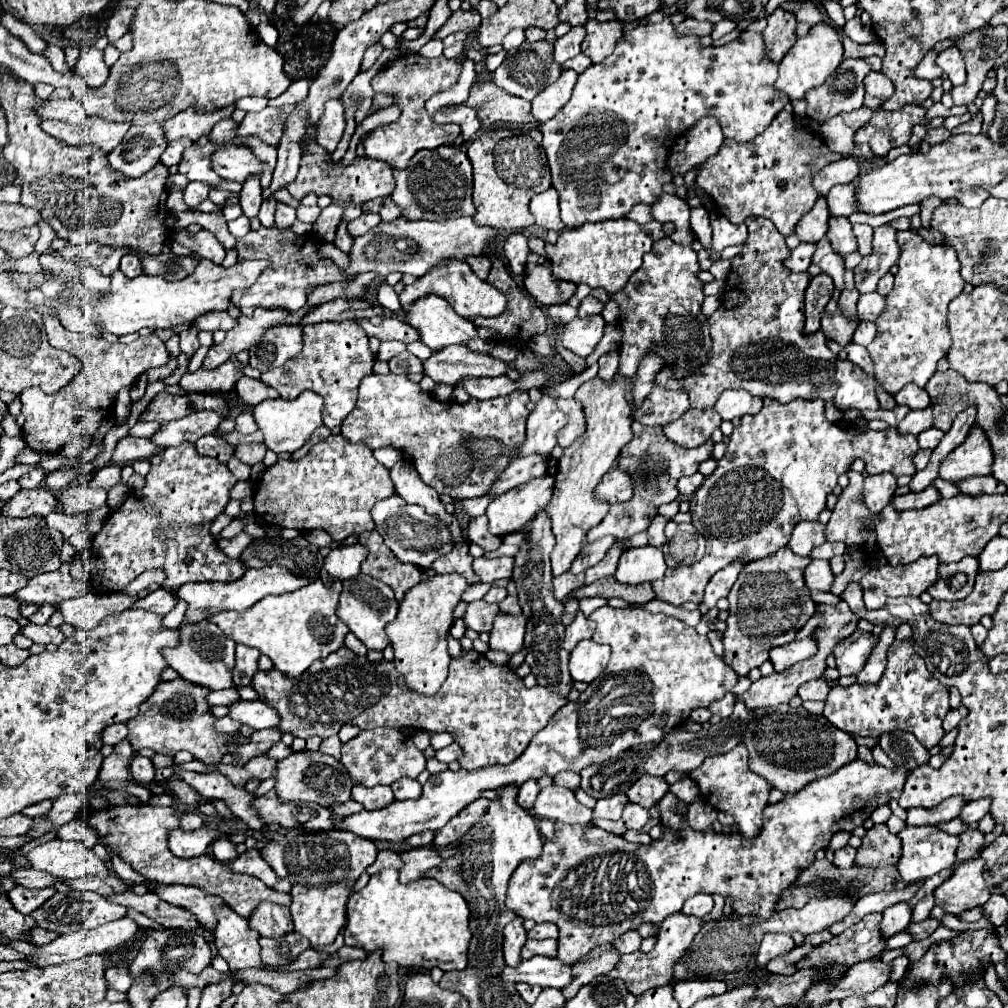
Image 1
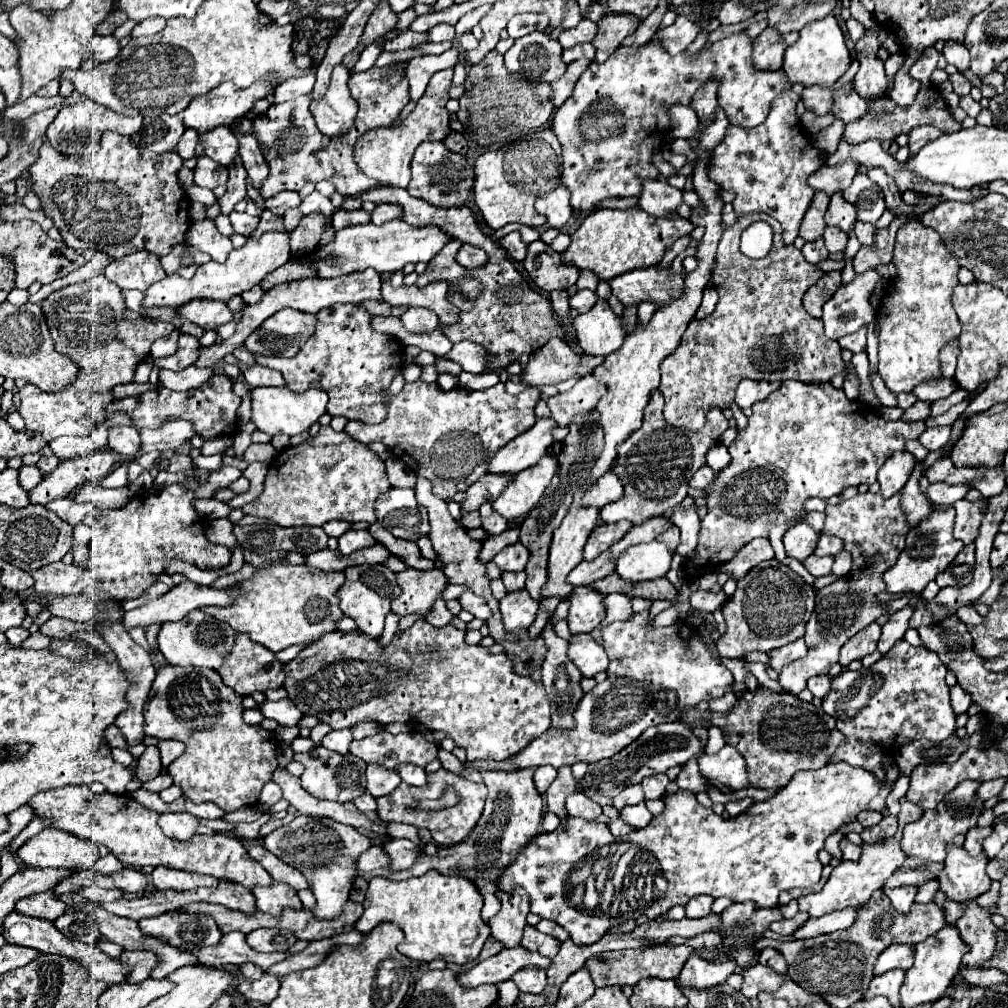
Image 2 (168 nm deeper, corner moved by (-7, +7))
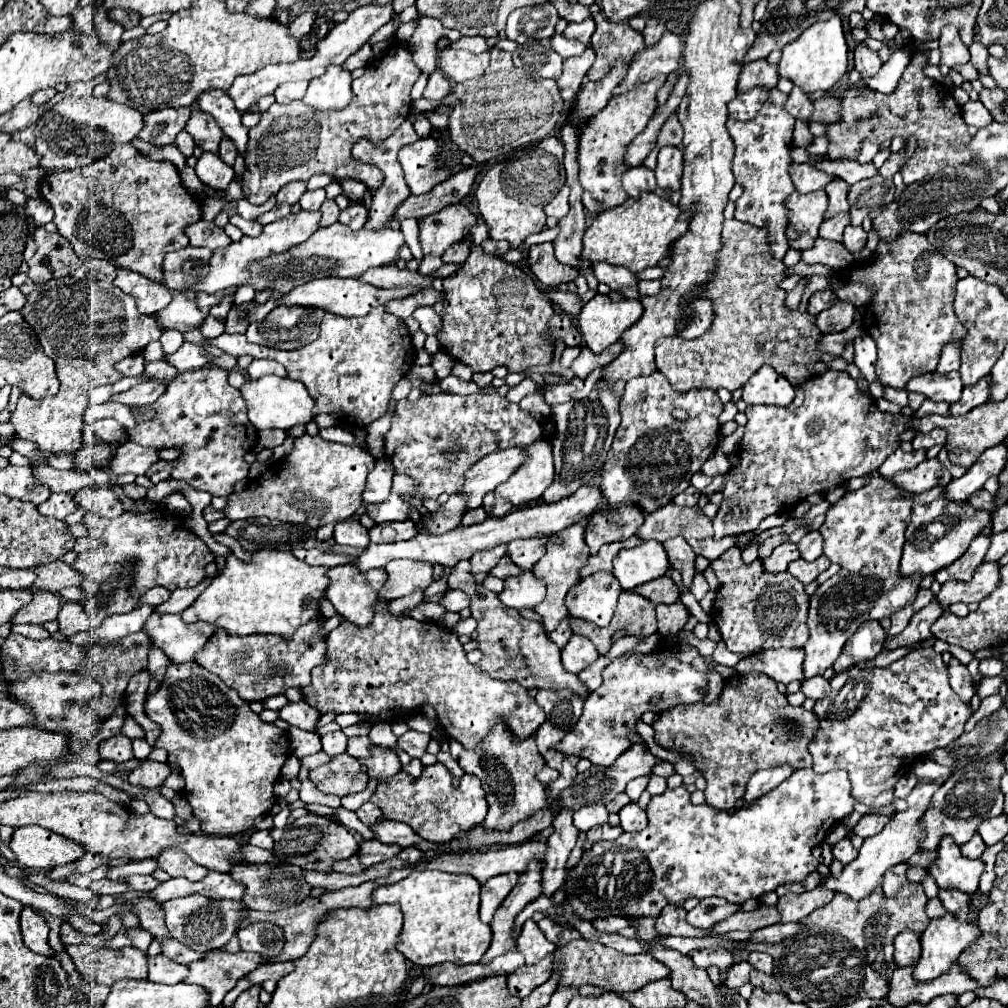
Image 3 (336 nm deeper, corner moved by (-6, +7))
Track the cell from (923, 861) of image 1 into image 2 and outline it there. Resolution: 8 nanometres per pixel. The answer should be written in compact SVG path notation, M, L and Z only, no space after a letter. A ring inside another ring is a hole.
M962 781L950 793L946 793L946 797L934 809L926 809L924 815L918 821L906 825L904 837L900 841L904 853L908 857L920 857L920 859L926 859L926 861L944 861L948 843L962 847L968 829L976 827L978 815L984 811L984 801L980 801L976 797L980 783L982 781Z

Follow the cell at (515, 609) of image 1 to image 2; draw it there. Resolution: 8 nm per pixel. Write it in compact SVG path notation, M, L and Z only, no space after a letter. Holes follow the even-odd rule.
M502 571L502 581L504 581L506 591L518 591L518 589L524 589L526 573L524 573L524 571L520 571L520 573L514 573L514 571Z

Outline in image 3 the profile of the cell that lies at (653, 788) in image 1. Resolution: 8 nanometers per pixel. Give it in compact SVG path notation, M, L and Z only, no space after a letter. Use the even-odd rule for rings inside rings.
M649 775L649 783L647 783L647 793L649 795L661 795L665 789L667 789L667 781L663 777Z

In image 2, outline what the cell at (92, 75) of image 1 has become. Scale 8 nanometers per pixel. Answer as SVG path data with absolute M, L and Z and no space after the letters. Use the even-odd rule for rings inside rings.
M94 35L92 37L92 51L94 51L94 61L104 63L104 61L110 61L118 55L120 45L114 35Z

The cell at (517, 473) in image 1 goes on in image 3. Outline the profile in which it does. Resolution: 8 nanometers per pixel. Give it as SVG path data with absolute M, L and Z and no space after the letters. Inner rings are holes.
M463 493L451 495L445 505L439 507L439 511L431 513L431 517L425 521L425 527L429 533L447 533L453 527L457 527L467 513L467 497Z

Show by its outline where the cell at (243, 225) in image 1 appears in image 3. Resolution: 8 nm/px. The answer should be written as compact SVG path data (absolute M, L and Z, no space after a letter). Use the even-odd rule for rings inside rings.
M233 215L231 223L237 225L243 231L243 235L249 235L249 237L257 237L261 233L261 229L263 229L263 225L259 221L247 221L241 215Z

